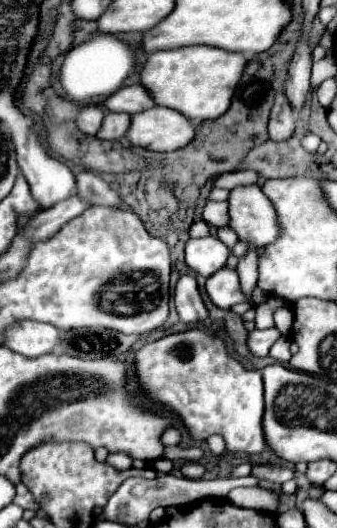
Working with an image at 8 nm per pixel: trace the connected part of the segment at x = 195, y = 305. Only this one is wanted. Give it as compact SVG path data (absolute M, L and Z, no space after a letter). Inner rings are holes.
M181 275L181 279L177 281L173 299L175 299L175 307L183 323L199 323L201 319L207 319L207 309L199 295L195 277Z

